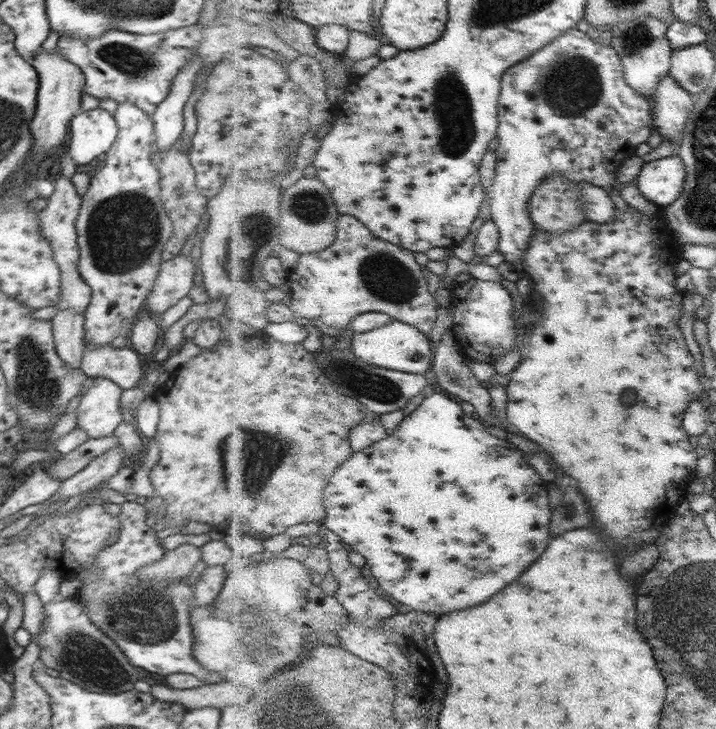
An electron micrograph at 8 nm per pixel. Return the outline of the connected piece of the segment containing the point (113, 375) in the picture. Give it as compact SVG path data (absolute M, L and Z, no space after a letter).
M85 342L80 368L88 377L104 377L123 389L138 385L142 377L142 364L138 353L130 347L113 348L113 344L94 346Z

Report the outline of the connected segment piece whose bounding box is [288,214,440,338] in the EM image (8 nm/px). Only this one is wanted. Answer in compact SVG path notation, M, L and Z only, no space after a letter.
M342 214L338 240L332 247L320 252L301 254L288 284L292 290L292 307L296 316L312 320L325 334L336 338L342 338L347 333L348 326L358 316L368 312L385 312L395 319L413 324L428 335L432 333L438 320L440 306L430 293L429 276L424 272L424 266L418 264L416 252L374 235L368 225L353 215Z

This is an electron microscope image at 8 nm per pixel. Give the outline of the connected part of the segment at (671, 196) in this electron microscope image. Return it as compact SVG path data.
M673 155L646 163L639 179L645 182L650 200L665 209L677 202L688 170L680 156Z

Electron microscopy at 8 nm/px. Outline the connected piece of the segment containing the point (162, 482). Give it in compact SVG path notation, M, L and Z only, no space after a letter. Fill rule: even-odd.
M228 328L227 334L223 336L222 340L219 341L214 347L202 347L202 353L192 357L189 361L182 364L177 370L170 376L170 378L159 388L156 389L154 393L154 399L158 403L160 414L159 422L157 424L157 430L154 432L155 439L158 440L158 445L160 448L160 459L154 465L152 469L149 470L148 476L151 480L151 484L155 489L157 495L162 497L163 503L166 505L166 527L172 528L173 526L184 527L188 522L205 522L211 529L212 534L219 535L224 538L228 538L233 542L244 542L250 547L259 547L263 541L272 538L276 535L281 535L288 532L290 526L296 526L300 523L309 523L316 521L323 521L328 518L328 510L325 501L325 490L329 486L330 480L333 479L334 474L338 472L338 468L342 466L346 461L348 461L351 456L355 453L353 442L351 437L353 435L353 430L357 426L360 426L362 422L366 421L371 417L372 412L367 404L364 404L361 400L354 398L353 396L346 395L338 388L338 384L334 380L330 380L328 376L324 373L322 367L319 366L314 352L306 350L303 343L288 344L282 342L274 336L270 335L265 331L247 331L243 329L230 329Z

